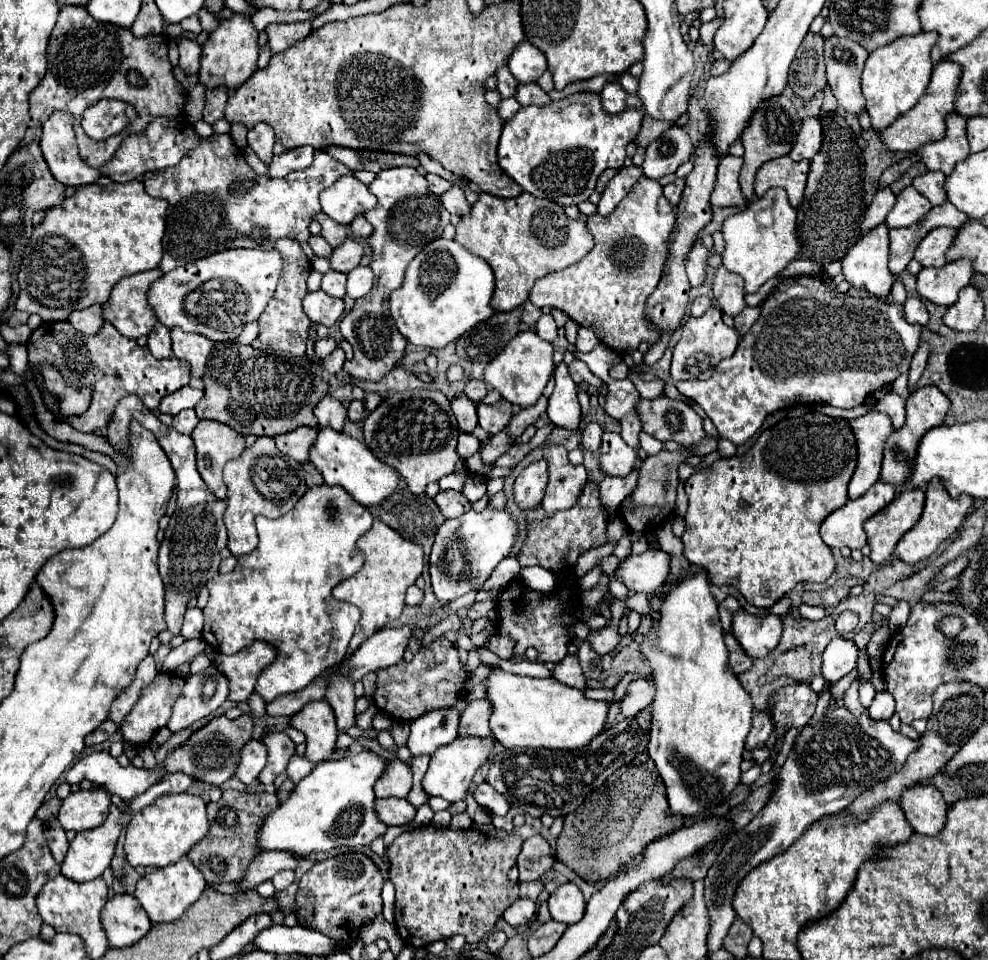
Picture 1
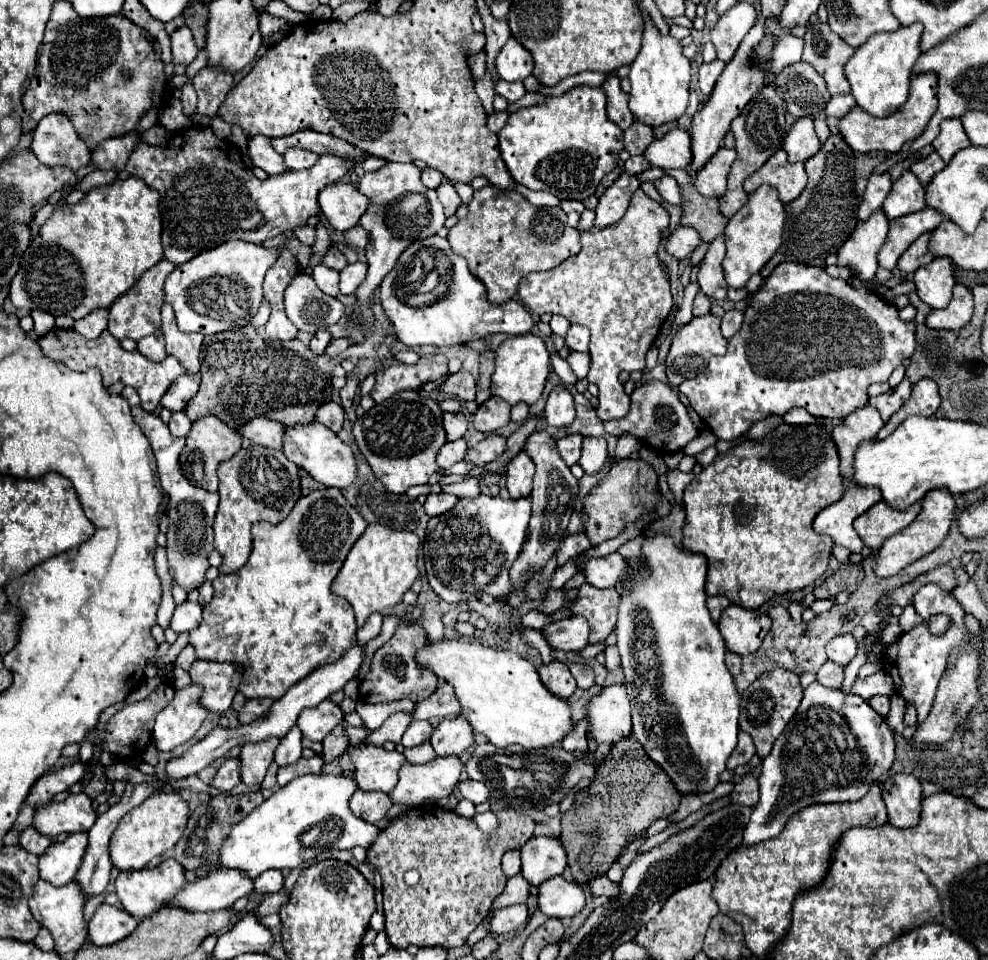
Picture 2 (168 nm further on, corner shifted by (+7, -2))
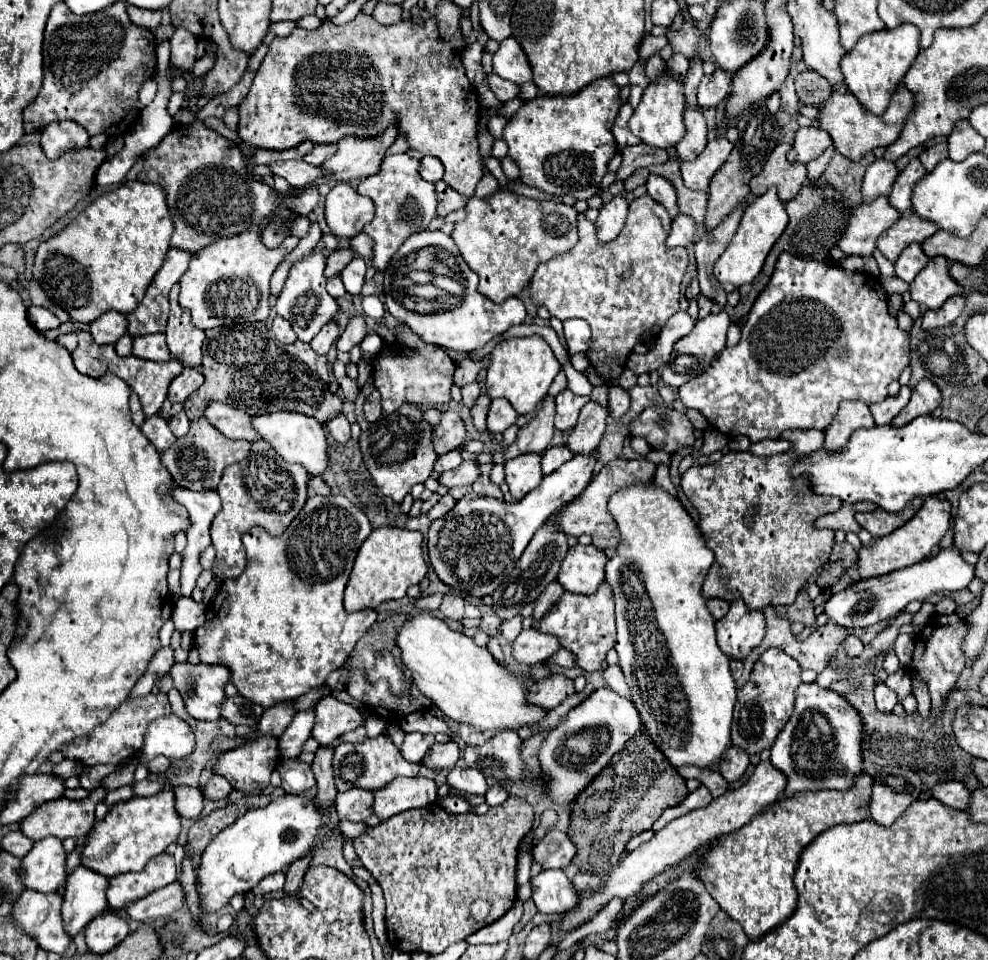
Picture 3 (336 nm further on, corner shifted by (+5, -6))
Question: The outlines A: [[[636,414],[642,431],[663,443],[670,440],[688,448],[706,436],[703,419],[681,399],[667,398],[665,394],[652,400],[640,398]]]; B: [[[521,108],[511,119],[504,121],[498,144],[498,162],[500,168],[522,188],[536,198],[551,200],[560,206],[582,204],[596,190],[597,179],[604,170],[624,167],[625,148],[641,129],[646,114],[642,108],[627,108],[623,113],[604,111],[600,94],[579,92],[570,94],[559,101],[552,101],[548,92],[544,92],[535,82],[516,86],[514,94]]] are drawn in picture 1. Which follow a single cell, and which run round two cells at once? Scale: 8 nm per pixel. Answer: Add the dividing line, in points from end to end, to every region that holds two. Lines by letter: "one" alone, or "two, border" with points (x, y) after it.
A: one
B: two, border (551, 101), (543, 105), (529, 104), (521, 106)

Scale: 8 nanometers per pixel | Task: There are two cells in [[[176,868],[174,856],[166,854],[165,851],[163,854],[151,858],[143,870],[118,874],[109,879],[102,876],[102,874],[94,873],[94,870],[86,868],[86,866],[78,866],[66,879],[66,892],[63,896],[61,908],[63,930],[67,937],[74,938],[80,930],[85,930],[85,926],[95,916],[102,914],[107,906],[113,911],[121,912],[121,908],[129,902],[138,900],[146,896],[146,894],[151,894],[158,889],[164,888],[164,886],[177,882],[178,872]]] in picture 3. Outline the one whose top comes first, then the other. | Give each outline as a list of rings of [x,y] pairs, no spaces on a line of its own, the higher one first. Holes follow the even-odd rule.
[[[164,851],[163,854],[151,858],[139,872],[126,872],[109,878],[106,890],[109,908],[121,912],[121,908],[129,902],[172,885],[178,879],[176,868],[174,856]]]
[[[80,865],[66,880],[61,908],[63,930],[67,937],[74,938],[109,906],[106,899],[109,879]]]

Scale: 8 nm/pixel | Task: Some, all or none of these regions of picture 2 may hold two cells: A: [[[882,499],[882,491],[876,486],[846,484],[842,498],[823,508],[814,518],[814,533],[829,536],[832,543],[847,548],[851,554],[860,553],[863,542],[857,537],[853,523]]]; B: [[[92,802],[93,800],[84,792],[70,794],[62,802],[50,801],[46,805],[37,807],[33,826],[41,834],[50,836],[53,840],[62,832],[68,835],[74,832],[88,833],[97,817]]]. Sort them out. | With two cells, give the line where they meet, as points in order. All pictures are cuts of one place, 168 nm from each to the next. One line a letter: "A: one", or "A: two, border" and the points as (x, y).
A: one
B: one

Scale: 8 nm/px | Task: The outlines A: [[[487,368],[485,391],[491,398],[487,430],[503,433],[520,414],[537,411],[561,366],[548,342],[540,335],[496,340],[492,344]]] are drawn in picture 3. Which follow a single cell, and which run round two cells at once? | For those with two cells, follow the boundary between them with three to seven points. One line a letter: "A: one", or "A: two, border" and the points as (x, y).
A: two, border (491, 399), (504, 397), (519, 414)

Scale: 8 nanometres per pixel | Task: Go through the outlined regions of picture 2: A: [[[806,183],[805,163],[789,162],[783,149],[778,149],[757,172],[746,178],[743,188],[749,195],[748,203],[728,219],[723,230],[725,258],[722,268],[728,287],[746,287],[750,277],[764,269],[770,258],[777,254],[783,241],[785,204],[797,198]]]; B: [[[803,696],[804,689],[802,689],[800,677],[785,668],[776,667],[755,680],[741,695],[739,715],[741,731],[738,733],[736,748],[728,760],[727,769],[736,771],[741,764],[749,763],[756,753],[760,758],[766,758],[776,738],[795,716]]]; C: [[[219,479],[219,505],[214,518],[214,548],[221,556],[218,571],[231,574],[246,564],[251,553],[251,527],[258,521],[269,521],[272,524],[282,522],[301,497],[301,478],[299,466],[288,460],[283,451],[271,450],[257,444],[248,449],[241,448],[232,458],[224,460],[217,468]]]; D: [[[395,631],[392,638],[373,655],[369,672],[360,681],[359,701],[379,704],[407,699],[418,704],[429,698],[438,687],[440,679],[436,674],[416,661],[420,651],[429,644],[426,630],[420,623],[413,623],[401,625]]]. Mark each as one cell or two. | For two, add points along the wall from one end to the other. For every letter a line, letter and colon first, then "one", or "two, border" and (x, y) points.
A: two, border (749, 195), (759, 185), (771, 185), (784, 204)
B: two, border (741, 731), (744, 730), (750, 736), (757, 752)
C: one
D: one

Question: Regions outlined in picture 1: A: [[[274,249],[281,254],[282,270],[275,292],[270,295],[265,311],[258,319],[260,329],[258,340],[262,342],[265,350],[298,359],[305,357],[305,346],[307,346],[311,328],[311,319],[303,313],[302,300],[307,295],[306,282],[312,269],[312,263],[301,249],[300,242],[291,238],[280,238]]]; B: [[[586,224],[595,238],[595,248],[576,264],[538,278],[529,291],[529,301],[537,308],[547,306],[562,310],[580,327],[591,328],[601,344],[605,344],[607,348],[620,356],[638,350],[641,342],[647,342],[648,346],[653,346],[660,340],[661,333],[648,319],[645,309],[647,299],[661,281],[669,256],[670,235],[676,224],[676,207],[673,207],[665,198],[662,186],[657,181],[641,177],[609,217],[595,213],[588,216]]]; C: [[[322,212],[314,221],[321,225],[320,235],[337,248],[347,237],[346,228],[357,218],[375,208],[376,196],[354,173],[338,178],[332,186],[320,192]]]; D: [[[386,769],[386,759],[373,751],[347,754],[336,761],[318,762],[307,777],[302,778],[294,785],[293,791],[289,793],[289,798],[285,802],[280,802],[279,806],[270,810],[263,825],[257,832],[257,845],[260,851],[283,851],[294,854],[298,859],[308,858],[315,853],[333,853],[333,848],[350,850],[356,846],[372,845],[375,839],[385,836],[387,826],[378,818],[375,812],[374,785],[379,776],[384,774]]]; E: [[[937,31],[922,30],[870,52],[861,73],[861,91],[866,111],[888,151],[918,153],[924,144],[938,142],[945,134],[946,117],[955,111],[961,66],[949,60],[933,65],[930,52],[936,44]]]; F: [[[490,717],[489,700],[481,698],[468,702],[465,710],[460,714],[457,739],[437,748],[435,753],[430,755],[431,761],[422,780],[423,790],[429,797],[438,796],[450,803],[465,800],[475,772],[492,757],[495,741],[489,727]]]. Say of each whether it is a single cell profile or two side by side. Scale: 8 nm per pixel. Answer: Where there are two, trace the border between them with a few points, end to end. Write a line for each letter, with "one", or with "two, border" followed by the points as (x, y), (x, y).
A: one
B: one
C: two, border (322, 212), (324, 211), (333, 219), (346, 226)
D: one
E: two, border (934, 65), (927, 87), (918, 101), (888, 125), (876, 131)
F: two, border (491, 735), (474, 736), (458, 737)

